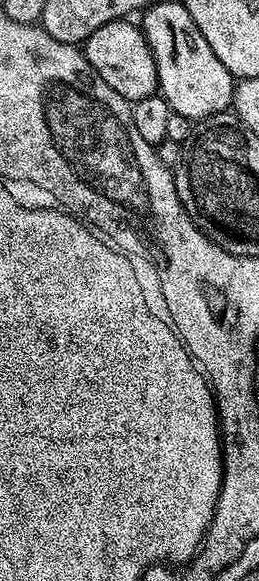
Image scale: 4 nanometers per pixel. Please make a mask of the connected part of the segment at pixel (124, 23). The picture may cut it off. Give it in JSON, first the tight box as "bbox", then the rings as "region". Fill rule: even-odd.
{"bbox":[82,18,159,102],"region":[[[127,18],[111,20],[100,28],[94,28],[89,39],[82,45],[89,66],[93,66],[93,70],[97,70],[97,74],[101,74],[101,78],[105,78],[105,82],[128,102],[156,95],[159,86],[157,66],[147,39],[143,36],[143,29],[138,23],[131,22]]]}

